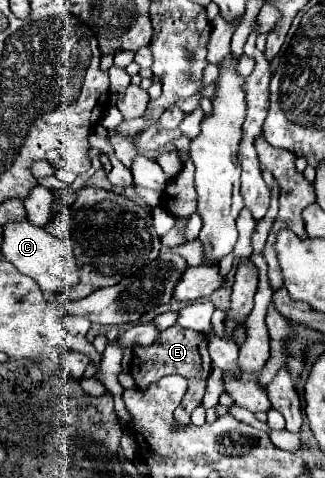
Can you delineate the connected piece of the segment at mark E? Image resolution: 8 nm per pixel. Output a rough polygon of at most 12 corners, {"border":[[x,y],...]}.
{"border":[[181,326],[153,346],[133,348],[131,376],[139,390],[179,374],[189,382],[175,412],[187,426],[201,404],[211,358],[207,342]]}

